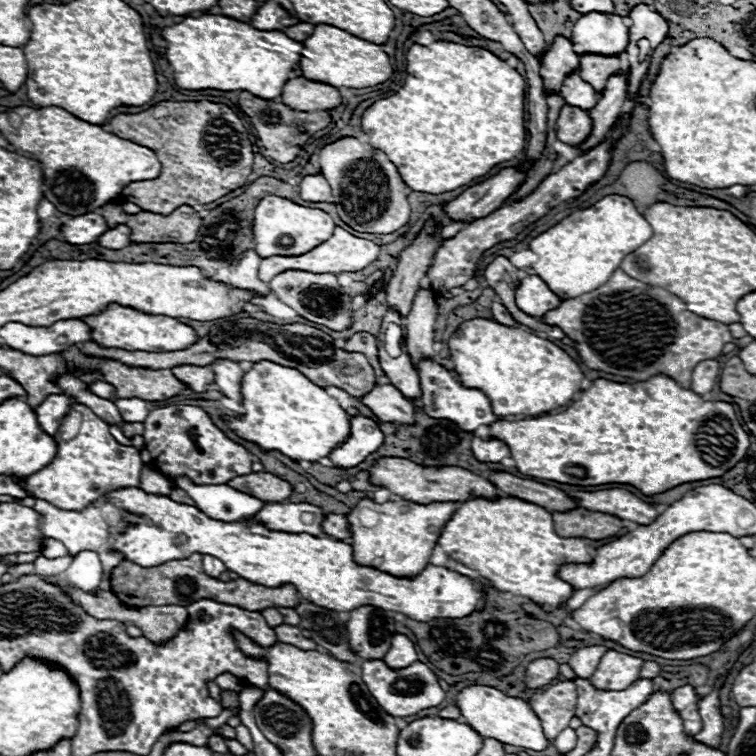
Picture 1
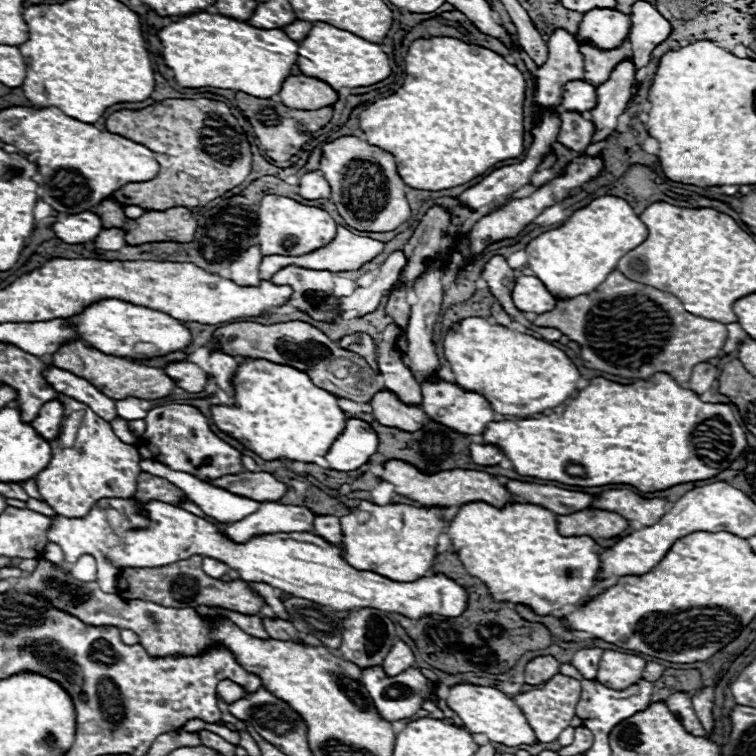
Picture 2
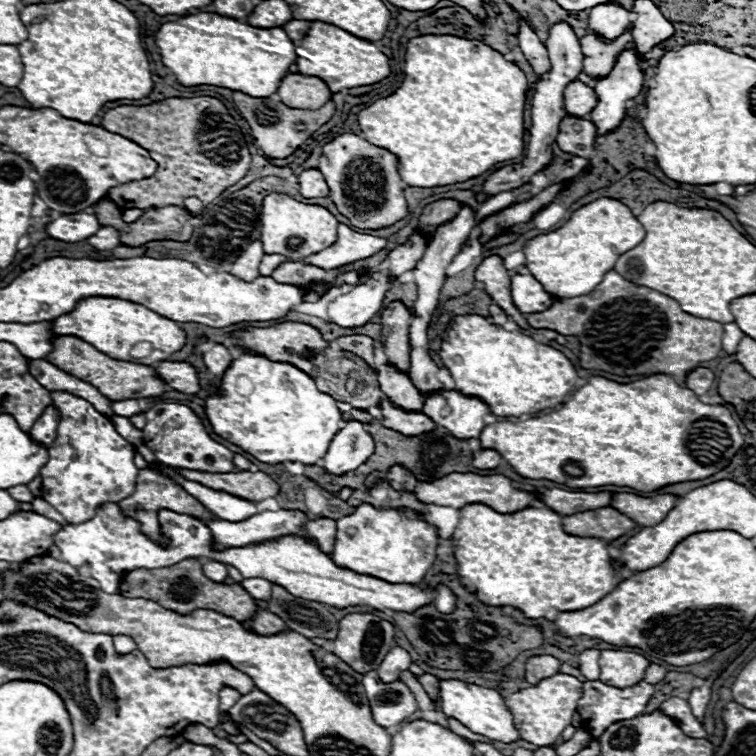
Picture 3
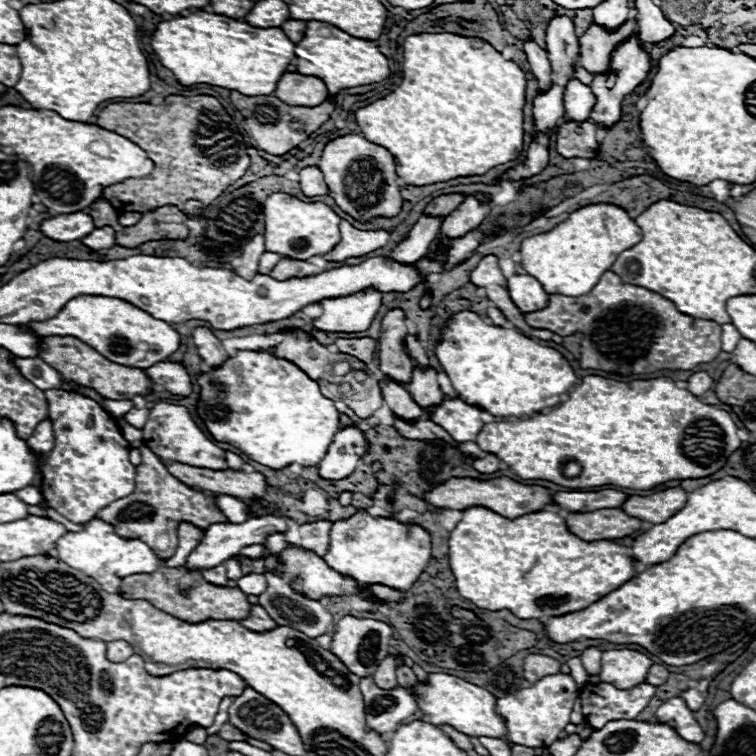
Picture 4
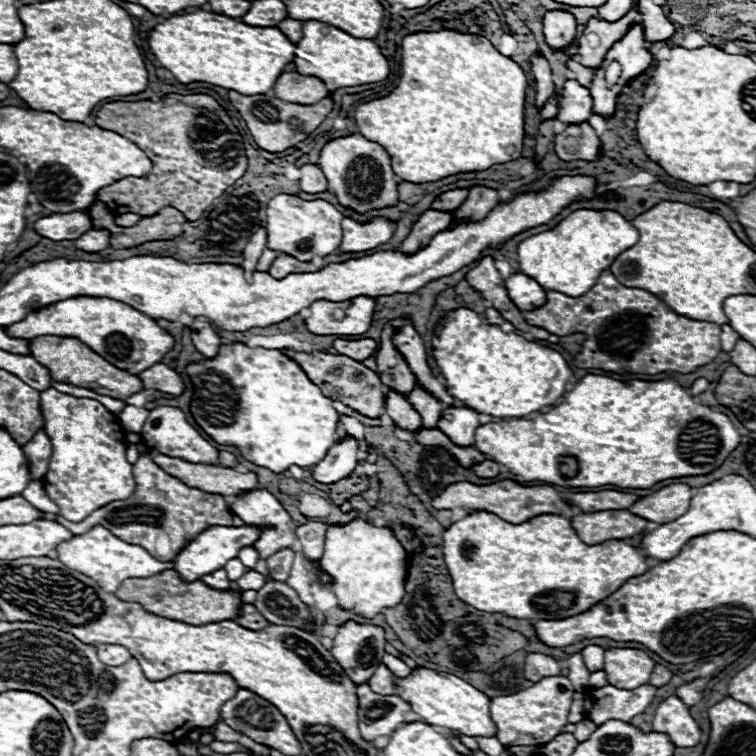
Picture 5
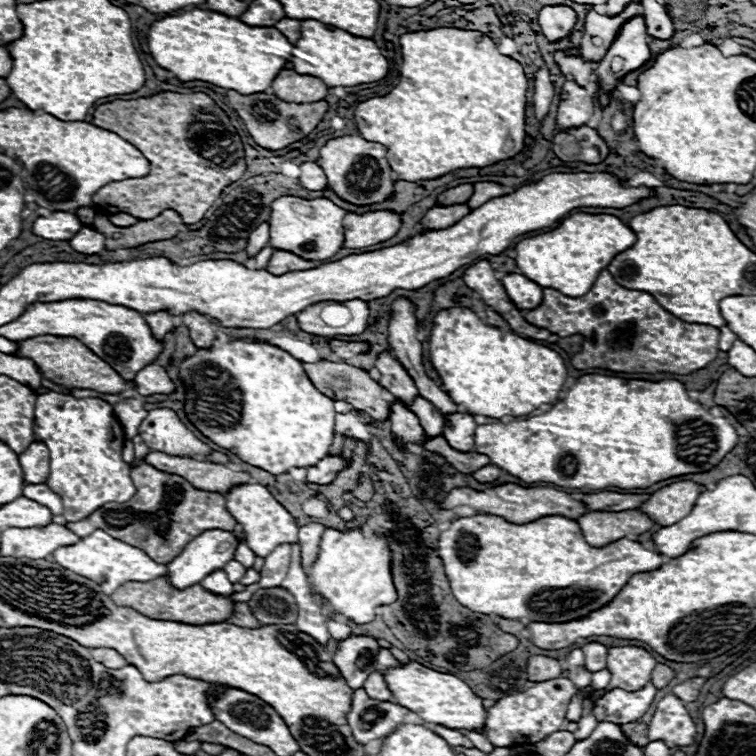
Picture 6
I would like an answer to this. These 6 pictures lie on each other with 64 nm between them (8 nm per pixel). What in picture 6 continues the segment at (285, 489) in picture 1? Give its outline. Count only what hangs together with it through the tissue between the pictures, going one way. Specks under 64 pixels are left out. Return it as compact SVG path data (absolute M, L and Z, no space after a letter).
M148 452L144 460L146 460L146 464L150 464L162 472L178 474L178 476L190 480L190 484L194 484L196 488L202 488L202 490L214 490L214 492L224 494L234 484L250 482L250 476L246 472L234 472L234 470L226 468L224 464L194 460L188 456L170 456L164 452Z

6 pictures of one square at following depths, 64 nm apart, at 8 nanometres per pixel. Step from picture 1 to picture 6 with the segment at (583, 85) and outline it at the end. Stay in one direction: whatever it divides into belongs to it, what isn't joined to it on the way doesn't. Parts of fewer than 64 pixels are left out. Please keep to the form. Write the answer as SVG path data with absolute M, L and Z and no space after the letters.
M568 80L562 86L562 100L558 104L556 124L562 130L580 128L592 118L592 114L594 114L594 106L592 106L592 100L590 100L586 88Z

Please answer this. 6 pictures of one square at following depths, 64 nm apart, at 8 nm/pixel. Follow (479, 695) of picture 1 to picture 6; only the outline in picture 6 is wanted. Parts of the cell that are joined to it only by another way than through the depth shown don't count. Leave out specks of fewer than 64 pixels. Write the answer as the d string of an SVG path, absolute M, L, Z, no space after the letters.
M408 662L394 668L384 668L382 676L386 678L386 684L390 686L390 692L394 694L394 700L402 704L404 708L416 712L422 720L432 724L442 724L452 730L480 730L486 722L486 712L482 706L482 698L478 698L468 684L464 684L460 678L452 674L442 674L436 670L430 670L418 662Z

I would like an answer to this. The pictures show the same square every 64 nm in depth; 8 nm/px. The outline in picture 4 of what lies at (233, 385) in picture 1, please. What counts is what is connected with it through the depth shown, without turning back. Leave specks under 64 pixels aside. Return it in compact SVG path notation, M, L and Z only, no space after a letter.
M206 326L194 328L192 330L192 340L194 340L196 348L198 348L198 354L206 360L208 366L218 366L228 358L226 350L222 348L220 340L212 334L210 328L206 328Z

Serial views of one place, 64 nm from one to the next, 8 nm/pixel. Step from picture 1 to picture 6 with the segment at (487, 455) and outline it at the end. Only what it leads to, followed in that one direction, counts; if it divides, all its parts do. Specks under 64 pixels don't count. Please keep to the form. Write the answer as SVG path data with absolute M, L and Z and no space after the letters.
M490 464L490 466L486 466L486 468L480 468L480 470L474 472L472 476L474 476L476 482L488 484L488 482L494 482L494 480L500 476L500 468L496 468L494 464Z

